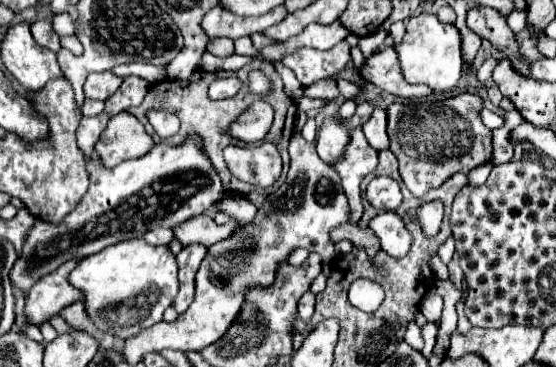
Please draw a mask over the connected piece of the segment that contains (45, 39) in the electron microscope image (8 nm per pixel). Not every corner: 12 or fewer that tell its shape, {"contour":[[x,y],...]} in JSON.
{"contour":[[38,20],[30,26],[40,46],[58,52],[58,34],[50,20]]}

